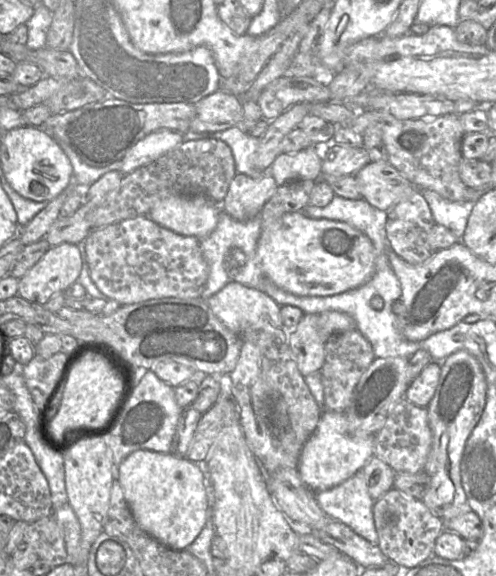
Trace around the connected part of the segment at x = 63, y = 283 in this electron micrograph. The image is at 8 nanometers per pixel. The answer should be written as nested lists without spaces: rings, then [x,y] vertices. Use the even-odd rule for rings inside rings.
[[[76,244],[52,246],[43,257],[19,279],[18,294],[44,305],[58,292],[64,292],[78,281],[82,270],[81,253]]]

